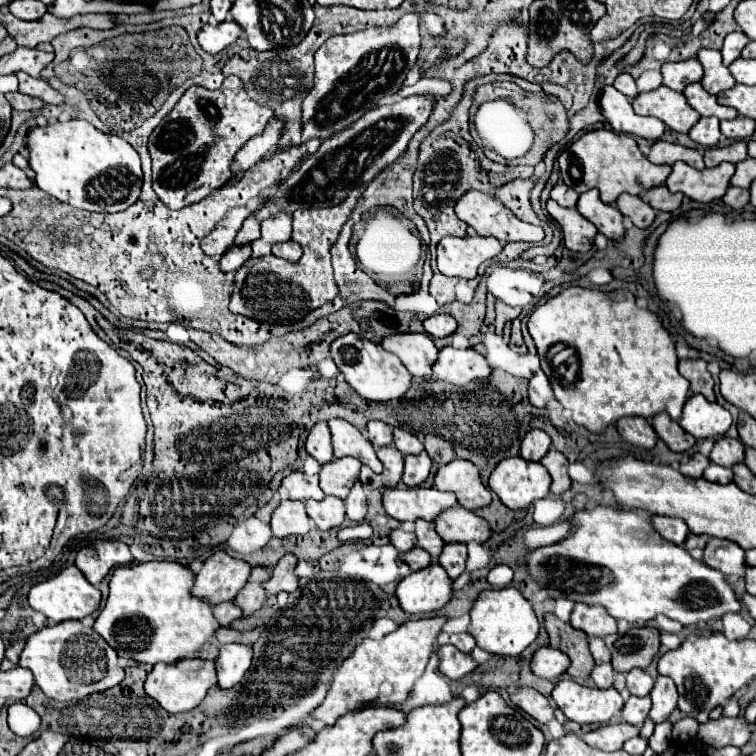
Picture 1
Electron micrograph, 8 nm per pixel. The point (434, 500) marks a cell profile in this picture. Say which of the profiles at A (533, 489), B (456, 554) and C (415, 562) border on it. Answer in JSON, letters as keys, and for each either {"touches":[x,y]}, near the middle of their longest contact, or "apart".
{"A":"apart","B":"apart","C":"apart"}

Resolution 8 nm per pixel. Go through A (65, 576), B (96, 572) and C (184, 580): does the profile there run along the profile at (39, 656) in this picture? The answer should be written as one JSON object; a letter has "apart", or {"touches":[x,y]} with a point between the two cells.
{"A":{"touches":[69,620]},"B":"apart","C":{"touches":[106,641]}}

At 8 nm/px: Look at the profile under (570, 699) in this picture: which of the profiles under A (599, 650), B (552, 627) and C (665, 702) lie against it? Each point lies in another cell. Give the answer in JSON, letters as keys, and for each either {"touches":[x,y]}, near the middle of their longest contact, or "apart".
{"A":"apart","B":{"touches":[572,677]},"C":"apart"}

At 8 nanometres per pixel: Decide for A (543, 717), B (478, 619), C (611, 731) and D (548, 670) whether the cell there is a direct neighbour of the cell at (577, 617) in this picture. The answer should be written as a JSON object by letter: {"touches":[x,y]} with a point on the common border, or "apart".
{"A":"apart","B":"apart","C":"apart","D":"apart"}

